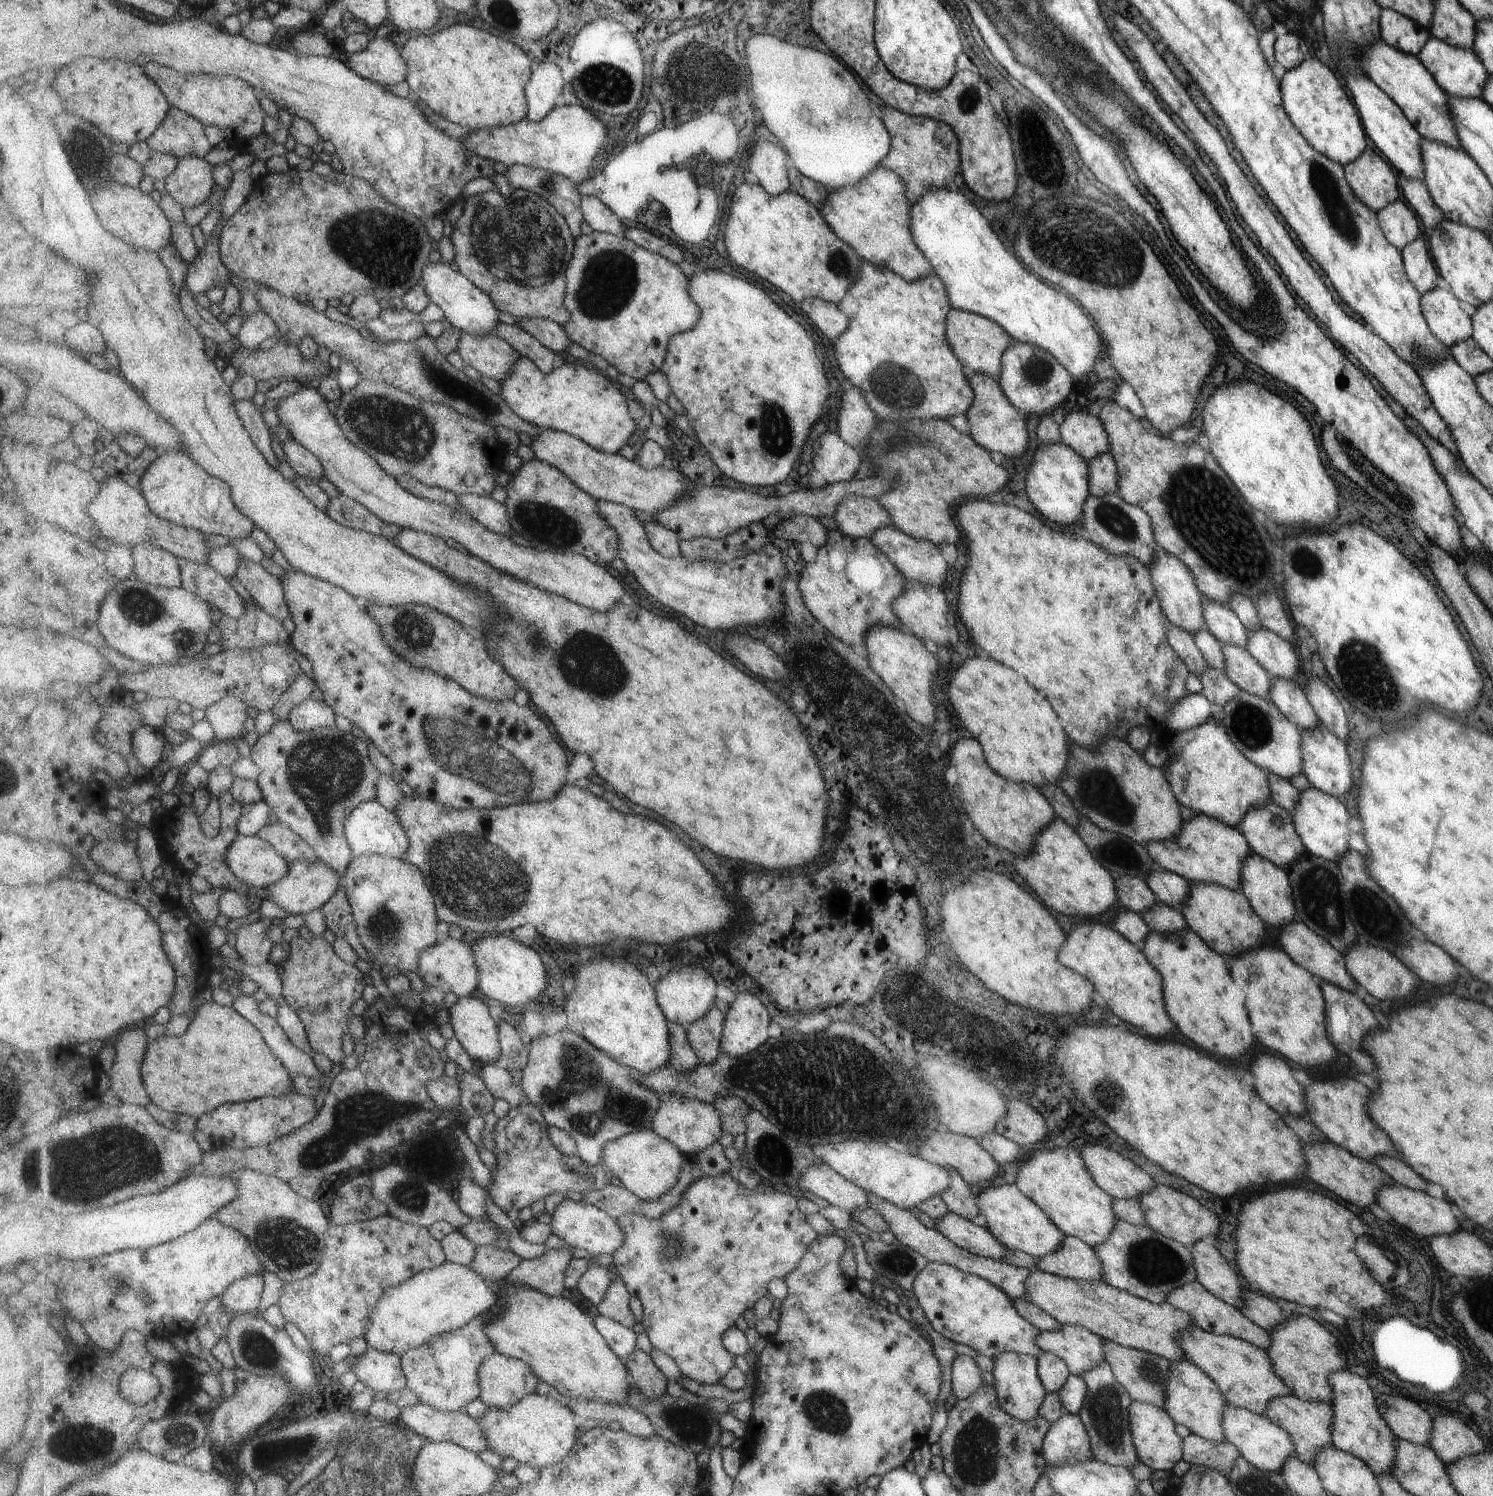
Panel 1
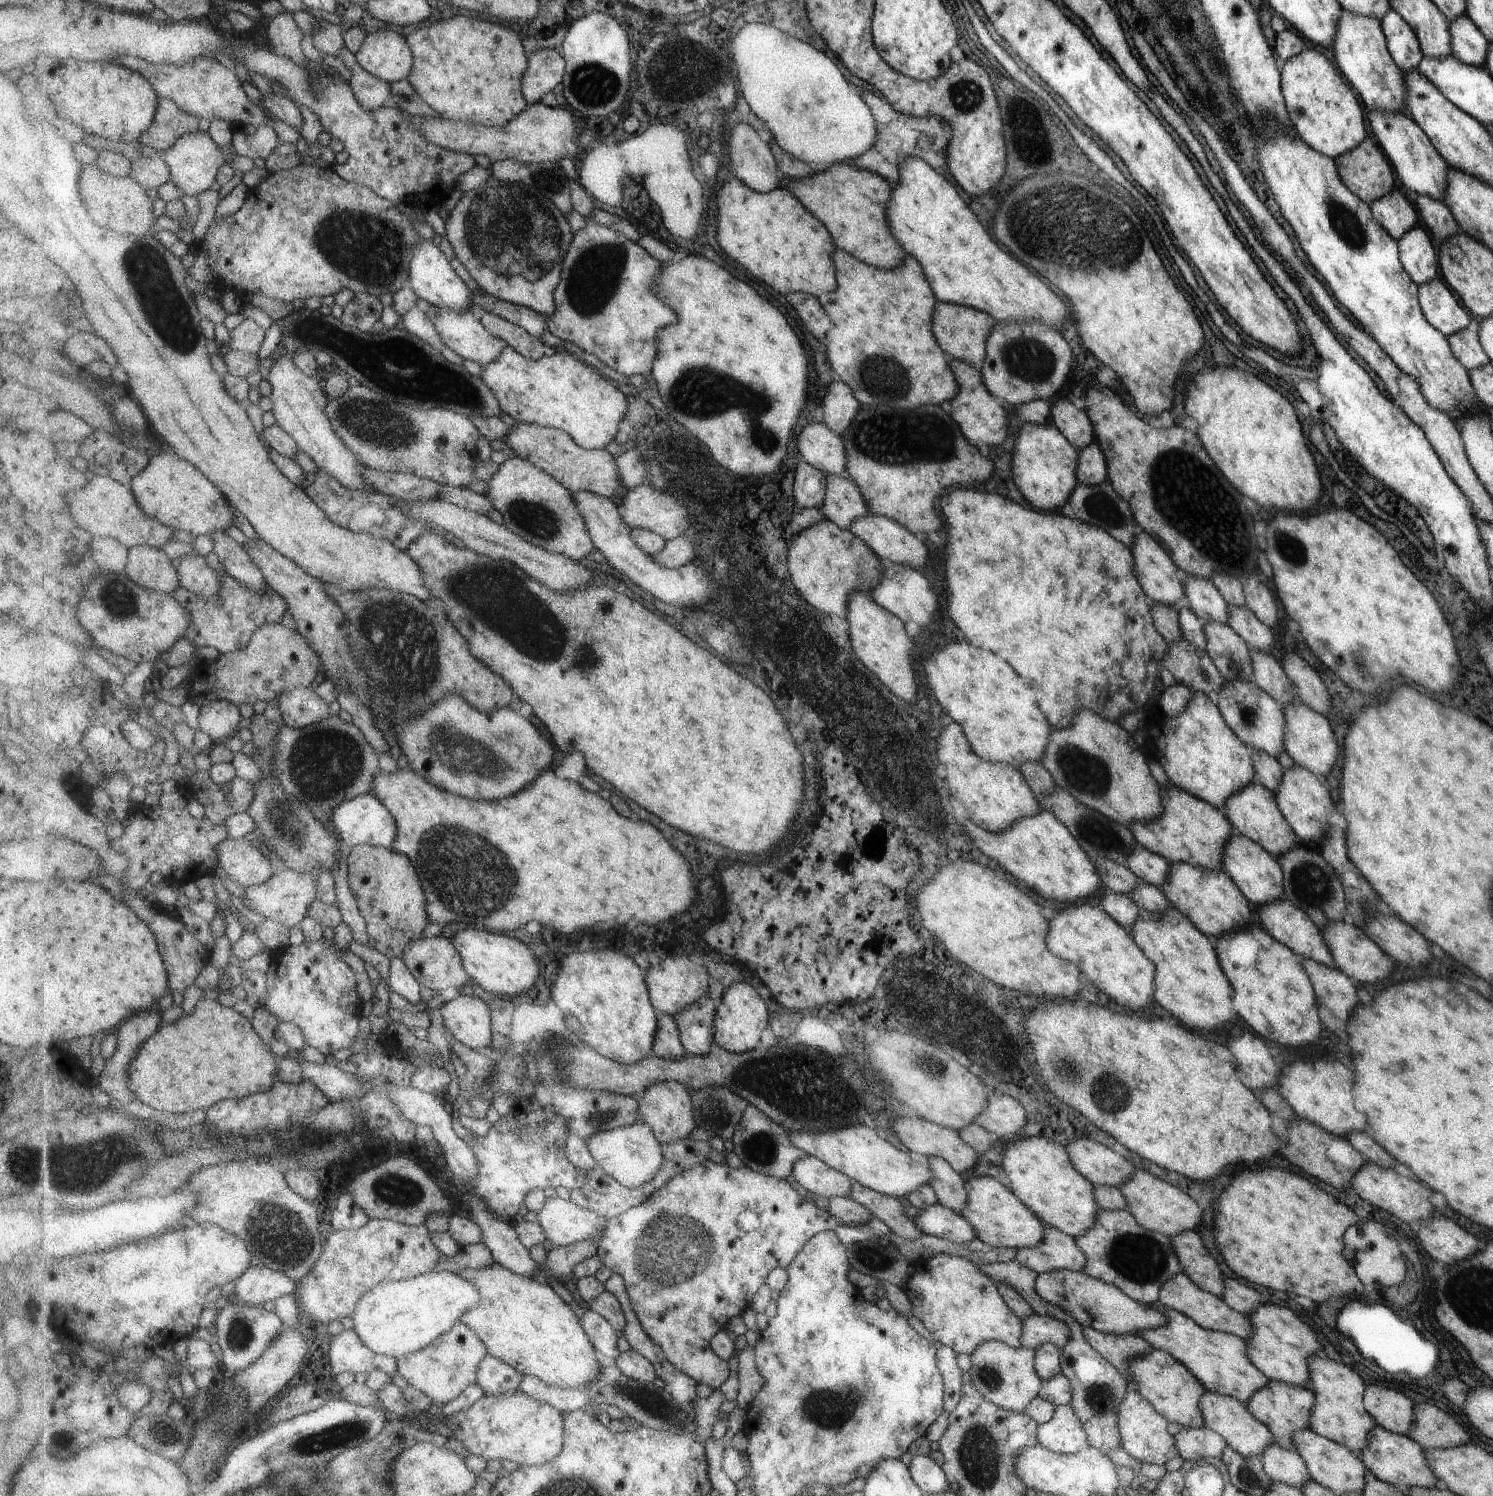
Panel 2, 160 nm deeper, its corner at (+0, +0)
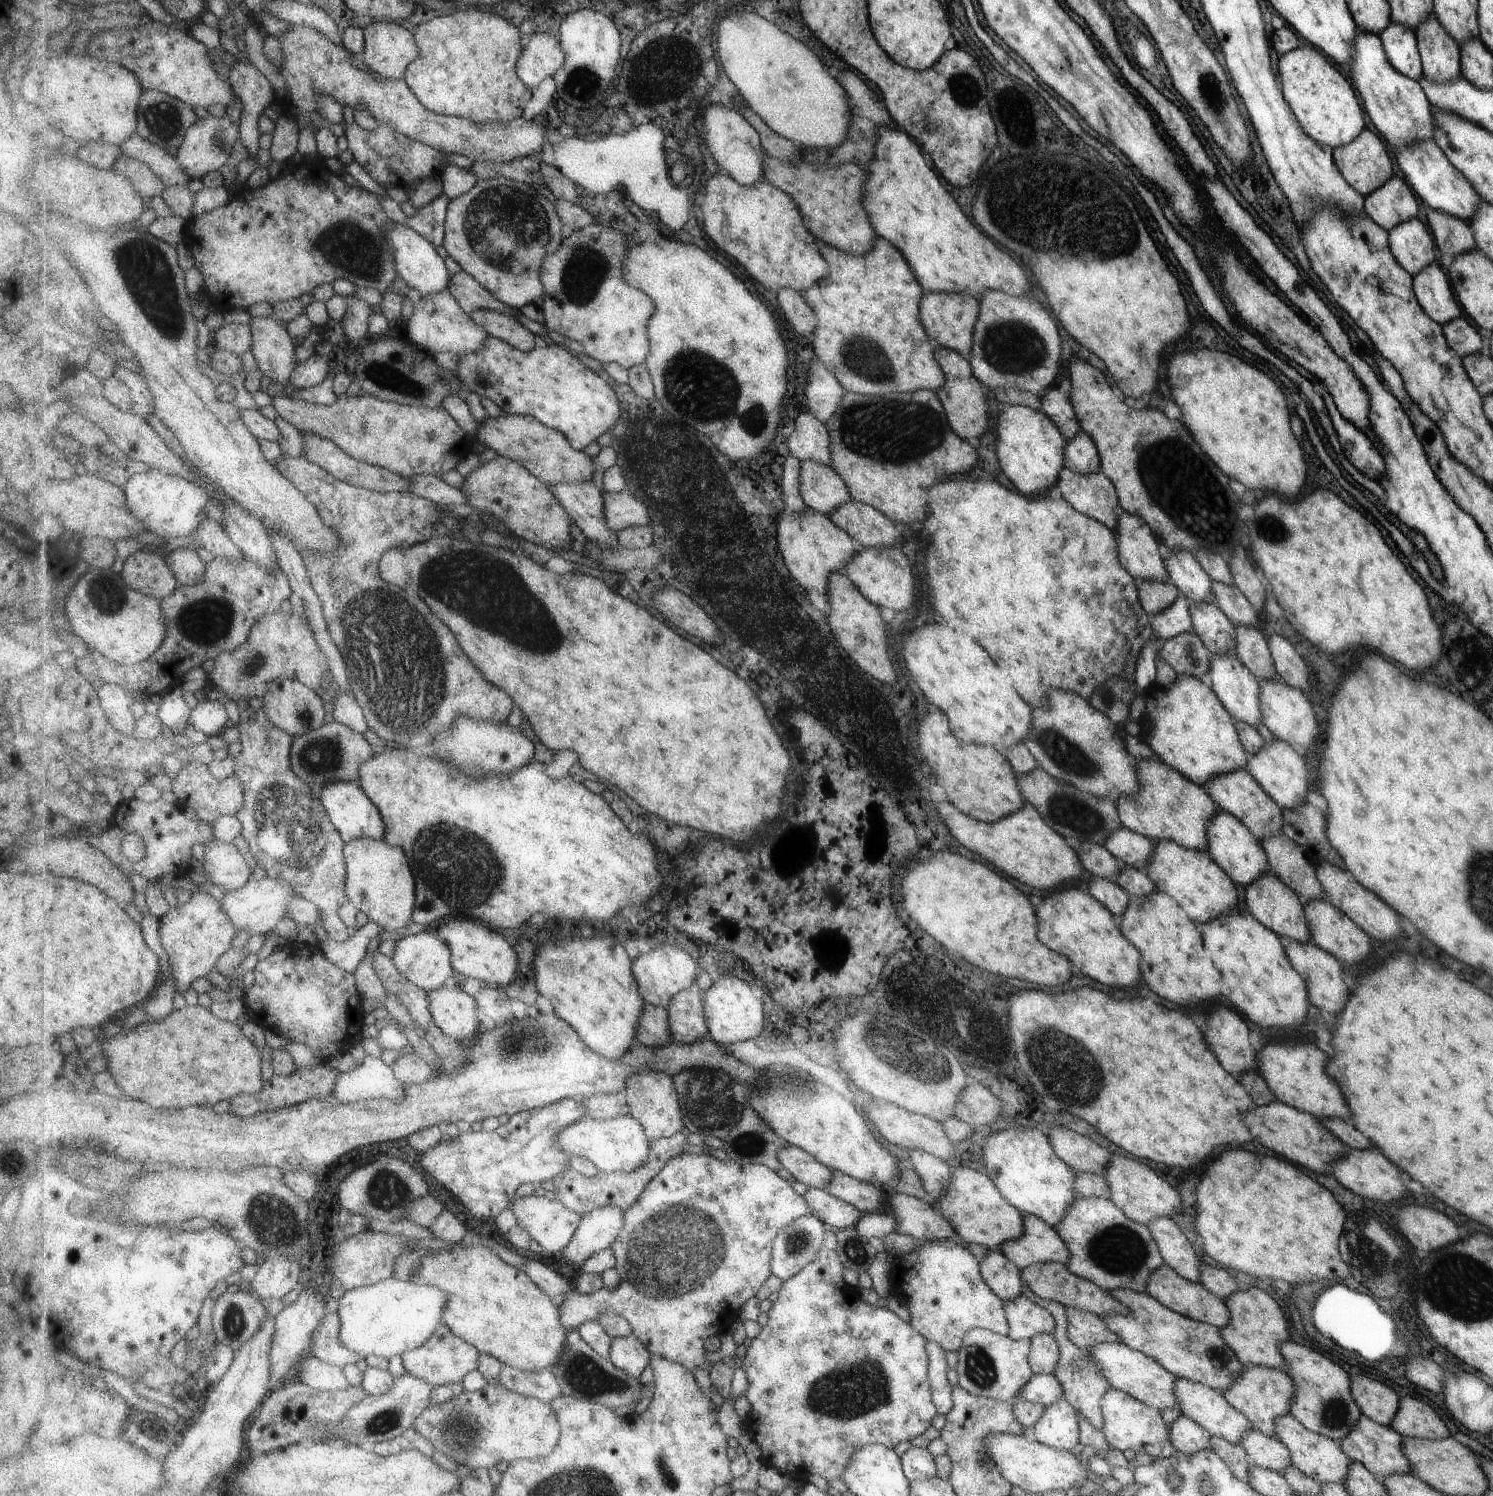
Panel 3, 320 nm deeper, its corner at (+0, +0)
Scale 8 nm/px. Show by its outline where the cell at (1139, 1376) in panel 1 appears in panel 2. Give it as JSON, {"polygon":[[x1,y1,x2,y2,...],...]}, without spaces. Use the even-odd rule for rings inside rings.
{"polygon":[[1082,1327,1082,1335,1085,1342,1093,1347,1107,1362,1110,1362,1127,1382,1130,1377,1126,1372,1126,1360,1151,1350,1147,1341,1129,1333,1118,1335,1099,1332,1091,1327]]}

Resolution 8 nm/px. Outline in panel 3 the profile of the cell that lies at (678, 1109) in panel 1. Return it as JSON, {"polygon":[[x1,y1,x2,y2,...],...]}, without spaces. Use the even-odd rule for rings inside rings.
{"polygon":[[637,1072,629,1078,626,1092,630,1107,630,1115,643,1124,646,1136,653,1140,674,1136,686,1127,681,1107,681,1098,673,1078,665,1072]]}

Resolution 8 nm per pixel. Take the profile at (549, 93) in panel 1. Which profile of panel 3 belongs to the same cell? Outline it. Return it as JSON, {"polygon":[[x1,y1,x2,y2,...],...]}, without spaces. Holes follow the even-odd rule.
{"polygon":[[533,34,525,48,518,75,532,90,547,78,553,78,560,66,565,66,566,54,560,39,553,34]]}

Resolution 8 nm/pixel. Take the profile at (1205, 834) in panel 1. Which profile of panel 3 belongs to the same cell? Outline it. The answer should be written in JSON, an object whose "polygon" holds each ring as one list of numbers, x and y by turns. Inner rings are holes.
{"polygon":[[1151,756,1136,762,1139,788,1133,794,1121,793,1114,799,1119,824,1144,837,1175,841,1186,849,1206,850,1206,824,1217,812,1217,805,1205,789]]}

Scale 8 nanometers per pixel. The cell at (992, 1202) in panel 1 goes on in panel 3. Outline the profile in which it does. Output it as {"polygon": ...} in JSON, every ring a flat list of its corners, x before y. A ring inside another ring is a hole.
{"polygon":[[957,1167,945,1194,941,1194,935,1202,929,1203,935,1210,939,1210,941,1216,945,1216,949,1224,955,1228,954,1239,959,1238,966,1244,991,1249,1006,1240,1013,1240,1022,1235,1023,1214,1002,1196,990,1177,975,1170]]}

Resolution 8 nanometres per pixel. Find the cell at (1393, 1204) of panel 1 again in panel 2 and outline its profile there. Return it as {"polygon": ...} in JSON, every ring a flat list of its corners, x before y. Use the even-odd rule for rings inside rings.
{"polygon":[[1366,1161,1350,1178,1349,1187,1355,1190,1355,1194,1359,1198,1370,1202,1377,1209,1381,1208,1381,1210,1393,1214,1405,1223,1411,1222,1411,1220,1426,1219,1435,1214,1434,1206,1429,1203,1432,1193,1429,1192,1429,1188,1423,1186,1419,1180,1413,1181,1409,1177,1400,1175,1392,1168,1383,1168]]}

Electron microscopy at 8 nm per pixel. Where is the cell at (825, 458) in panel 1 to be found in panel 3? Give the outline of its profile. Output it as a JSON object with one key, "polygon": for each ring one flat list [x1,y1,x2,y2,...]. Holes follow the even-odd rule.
{"polygon":[[809,411,797,416,788,446,790,454,800,462,812,460,829,466,833,464,830,429]]}

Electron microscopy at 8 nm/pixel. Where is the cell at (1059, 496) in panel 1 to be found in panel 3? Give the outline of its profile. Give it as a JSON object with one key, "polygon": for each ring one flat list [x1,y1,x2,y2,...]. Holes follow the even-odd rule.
{"polygon":[[1000,402,998,410,994,445,999,466,1011,480,1011,484,1019,488,1019,492,1039,496,1039,492,1046,492,1058,480,1058,472,1062,470,1064,463,1066,437,1041,410]]}

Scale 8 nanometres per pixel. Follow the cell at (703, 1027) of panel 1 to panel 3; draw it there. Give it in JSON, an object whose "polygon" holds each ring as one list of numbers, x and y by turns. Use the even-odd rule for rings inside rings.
{"polygon":[[696,986,679,992,667,1009,675,1044,695,1044,710,1036,705,1009,707,992]]}

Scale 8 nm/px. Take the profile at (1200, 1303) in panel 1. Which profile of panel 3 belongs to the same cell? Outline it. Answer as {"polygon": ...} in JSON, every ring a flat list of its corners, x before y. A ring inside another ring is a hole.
{"polygon":[[1161,1263,1147,1277,1145,1292,1158,1300,1159,1304,1182,1314,1184,1317,1190,1317,1193,1320,1211,1324,1217,1328,1224,1327,1230,1319,1230,1312,1227,1310,1225,1301,1216,1297,1201,1283,1185,1280,1165,1263]]}

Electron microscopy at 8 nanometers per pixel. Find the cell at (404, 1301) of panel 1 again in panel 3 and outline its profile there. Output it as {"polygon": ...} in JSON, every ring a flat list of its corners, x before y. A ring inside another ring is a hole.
{"polygon":[[392,1277,378,1284,353,1288,345,1292,339,1303,337,1312,343,1324,341,1342,345,1348,359,1352,364,1358,376,1355,390,1359,423,1346,437,1332,447,1310,447,1294,439,1288]]}

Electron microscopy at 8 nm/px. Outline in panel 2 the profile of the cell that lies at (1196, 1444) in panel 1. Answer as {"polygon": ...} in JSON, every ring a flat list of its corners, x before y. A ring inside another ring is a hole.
{"polygon":[[1204,1424,1200,1427,1181,1427,1174,1434,1179,1456,1184,1460,1201,1462,1209,1457,1220,1457,1226,1442]]}

